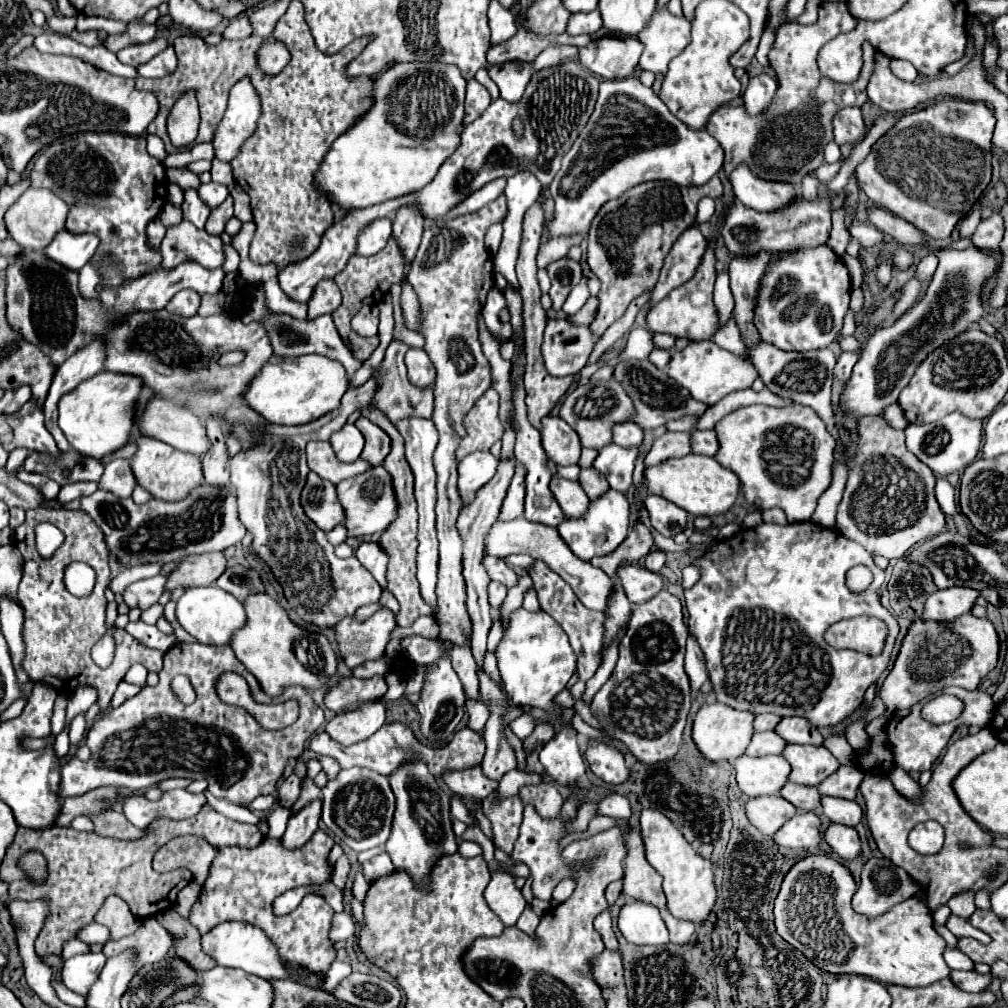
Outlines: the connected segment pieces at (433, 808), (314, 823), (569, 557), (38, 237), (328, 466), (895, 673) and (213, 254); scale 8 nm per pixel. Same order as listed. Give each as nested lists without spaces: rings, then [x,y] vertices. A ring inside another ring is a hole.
[[[418,754],[392,772],[388,780],[396,796],[396,812],[386,852],[390,854],[394,868],[406,870],[418,886],[424,886],[434,862],[442,858],[442,854],[454,854],[458,850],[450,822],[450,796],[440,788],[440,782],[430,774],[428,764]]]
[[[314,800],[306,808],[302,808],[296,816],[288,820],[288,826],[286,826],[284,836],[280,838],[280,844],[286,846],[288,850],[302,848],[312,838],[312,834],[318,830],[320,812],[322,812],[320,800]]]
[[[516,518],[510,522],[496,520],[490,532],[486,534],[484,552],[498,558],[506,558],[510,554],[530,554],[532,558],[542,558],[546,564],[550,564],[552,570],[556,570],[572,586],[574,594],[586,608],[600,610],[600,612],[606,608],[606,598],[610,596],[610,584],[614,584],[614,580],[602,574],[602,570],[590,566],[590,562],[582,562],[580,558],[574,558],[566,542],[562,542],[560,534],[552,526],[534,524],[534,522],[528,522],[526,518]]]
[[[28,188],[18,200],[16,204],[12,204],[4,216],[6,220],[6,228],[10,238],[14,238],[22,248],[28,250],[44,250],[54,236],[64,230],[64,222],[66,222],[66,214],[68,214],[68,204],[56,196],[52,190],[48,188]]]
[[[308,442],[306,456],[308,456],[310,470],[316,472],[320,478],[330,480],[332,484],[338,484],[346,478],[352,478],[354,474],[360,474],[362,470],[372,468],[370,464],[362,462],[360,458],[356,462],[350,462],[350,464],[338,462],[338,458],[332,452],[330,442]]]
[[[964,614],[950,624],[916,618],[900,646],[892,672],[882,684],[882,700],[890,712],[912,708],[920,700],[940,692],[948,686],[976,690],[998,662],[1000,642],[990,620]],[[950,632],[950,634],[946,634]]]
[[[182,220],[180,224],[168,228],[160,252],[162,264],[168,270],[170,266],[178,266],[178,254],[188,260],[196,260],[206,268],[218,268],[224,264],[220,236],[212,236],[204,228],[196,228],[188,220]]]

